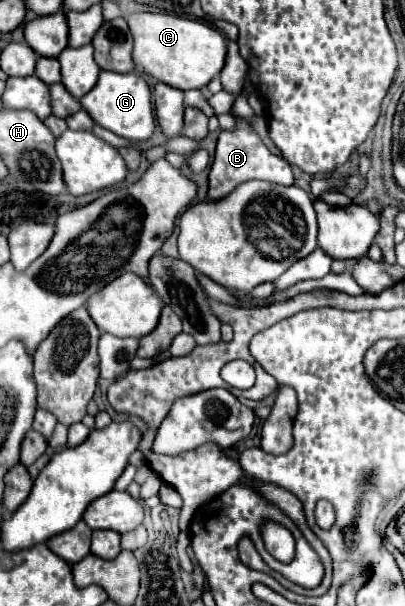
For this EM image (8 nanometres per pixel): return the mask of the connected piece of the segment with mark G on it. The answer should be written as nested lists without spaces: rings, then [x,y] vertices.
[[[101,71],[93,91],[89,91],[89,95],[85,95],[81,99],[81,107],[91,115],[91,119],[97,125],[101,125],[129,141],[147,141],[155,129],[149,85],[145,83],[143,77],[139,77],[135,73]]]

